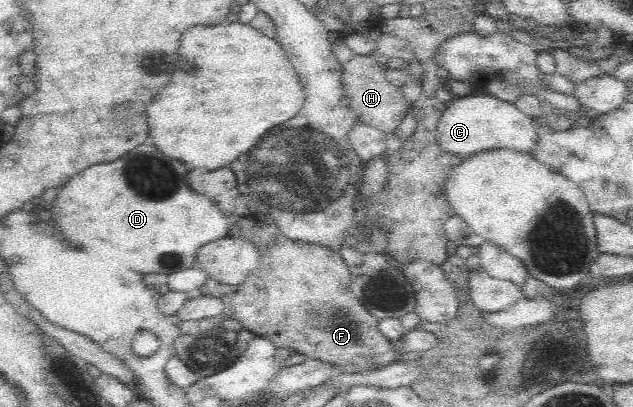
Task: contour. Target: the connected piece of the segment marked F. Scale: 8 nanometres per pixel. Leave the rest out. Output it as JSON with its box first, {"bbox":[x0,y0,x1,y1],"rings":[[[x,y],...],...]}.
{"bbox":[199,211,398,372],"rings":[[[257,211],[251,215],[240,216],[231,225],[232,230],[227,236],[236,236],[232,232],[238,230],[242,239],[257,246],[261,252],[262,264],[261,271],[257,275],[248,277],[243,283],[225,285],[208,277],[206,284],[199,288],[202,295],[212,294],[222,299],[223,315],[227,319],[240,323],[242,330],[248,330],[254,336],[264,336],[277,348],[305,354],[307,358],[338,366],[342,371],[365,372],[388,366],[391,362],[398,360],[396,344],[382,335],[378,320],[353,295],[351,289],[353,275],[348,271],[348,266],[338,251],[322,245],[289,240],[279,228],[276,228],[276,221],[268,212]]]}

